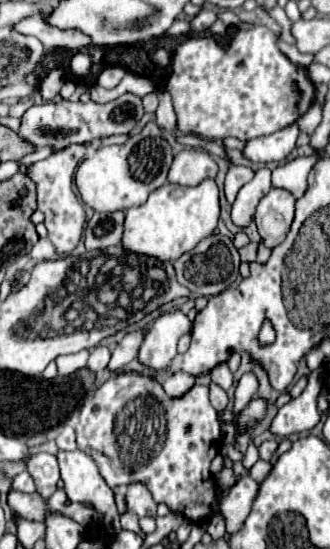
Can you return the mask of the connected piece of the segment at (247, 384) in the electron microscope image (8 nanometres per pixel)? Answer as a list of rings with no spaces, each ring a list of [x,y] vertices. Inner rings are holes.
[[[250,371],[250,373],[244,373],[244,375],[240,377],[240,383],[236,385],[236,401],[234,401],[232,407],[228,407],[226,417],[232,419],[232,413],[244,409],[256,393],[258,393],[258,377],[256,377],[252,371]]]

